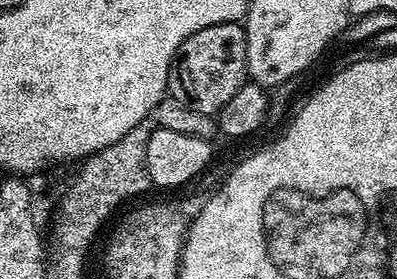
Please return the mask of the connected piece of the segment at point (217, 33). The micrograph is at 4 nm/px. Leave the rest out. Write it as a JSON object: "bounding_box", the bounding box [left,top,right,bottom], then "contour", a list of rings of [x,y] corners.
{"bounding_box":[167,22,247,116],"contour":[[[226,22],[201,28],[201,32],[193,32],[193,36],[184,40],[171,62],[167,88],[170,97],[181,100],[181,104],[215,116],[246,81],[247,31],[240,23]]]}

